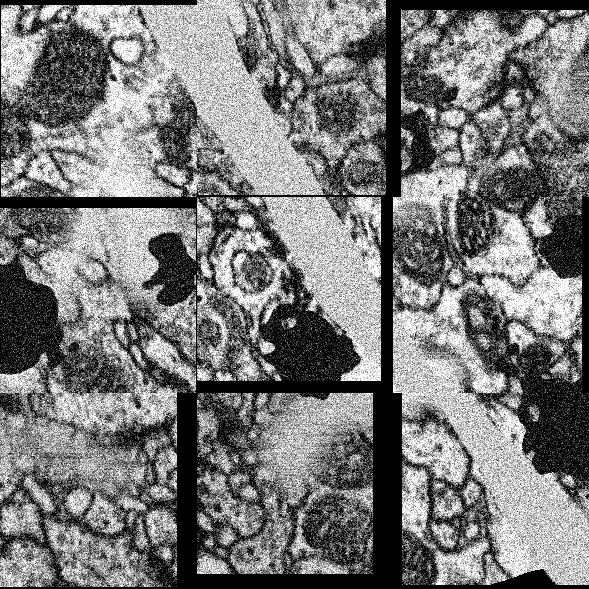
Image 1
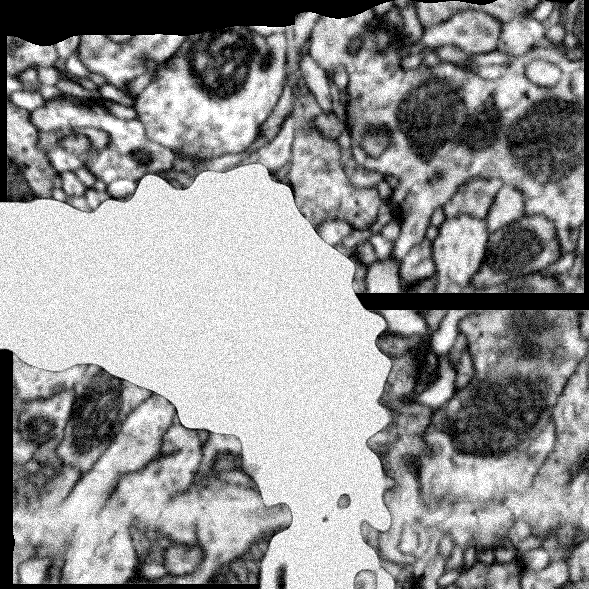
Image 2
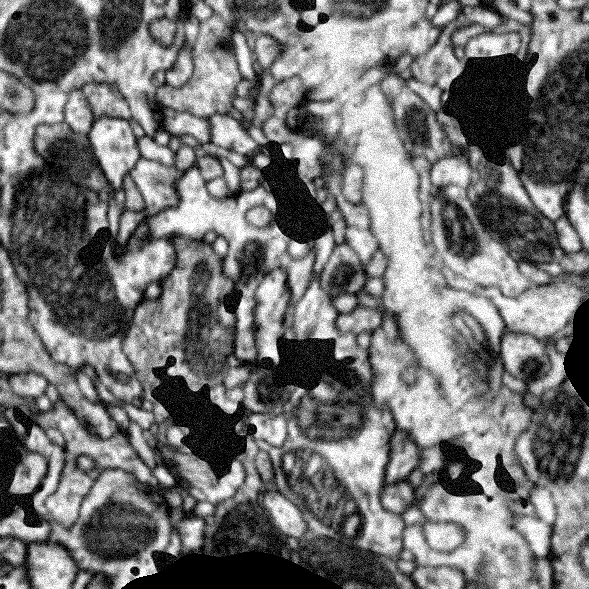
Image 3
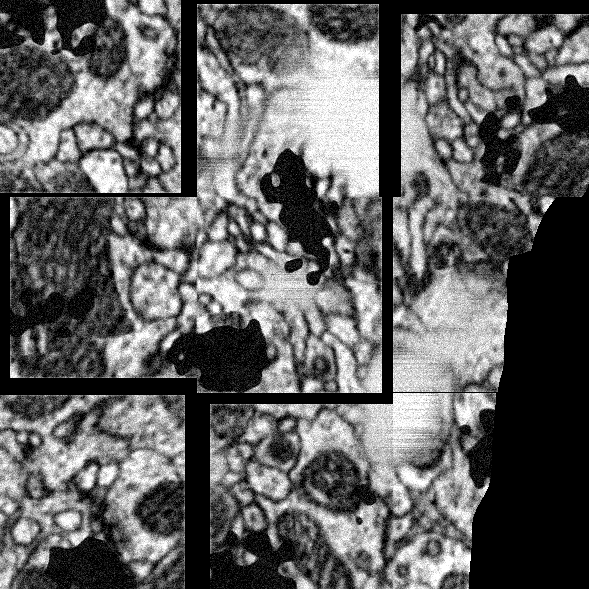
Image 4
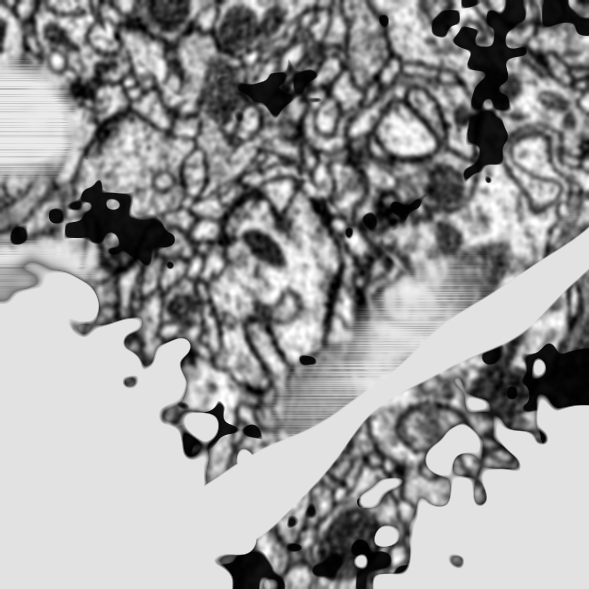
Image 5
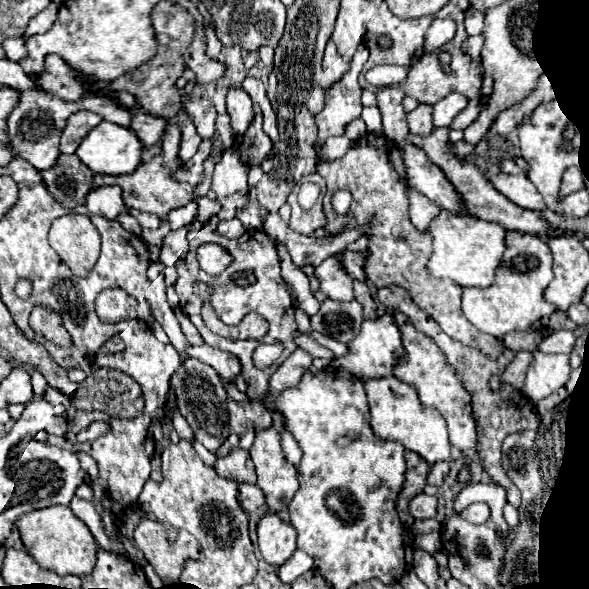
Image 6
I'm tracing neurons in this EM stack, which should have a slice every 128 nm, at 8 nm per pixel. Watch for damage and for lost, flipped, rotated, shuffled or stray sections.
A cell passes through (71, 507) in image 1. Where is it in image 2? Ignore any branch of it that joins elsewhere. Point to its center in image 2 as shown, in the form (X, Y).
(535, 560)

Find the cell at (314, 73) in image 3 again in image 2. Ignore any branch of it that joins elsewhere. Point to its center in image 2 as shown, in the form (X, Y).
(271, 160)

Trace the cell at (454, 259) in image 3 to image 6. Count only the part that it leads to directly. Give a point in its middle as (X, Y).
(467, 250)

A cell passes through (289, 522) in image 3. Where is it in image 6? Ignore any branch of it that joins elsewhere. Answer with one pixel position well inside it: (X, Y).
(278, 543)

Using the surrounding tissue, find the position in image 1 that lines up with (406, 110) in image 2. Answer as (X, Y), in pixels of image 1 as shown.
(98, 53)

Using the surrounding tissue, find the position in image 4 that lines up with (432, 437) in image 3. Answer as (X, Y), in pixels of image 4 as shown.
(393, 512)

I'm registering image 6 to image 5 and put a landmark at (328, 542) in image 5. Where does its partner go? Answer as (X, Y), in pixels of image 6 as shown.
(242, 517)

